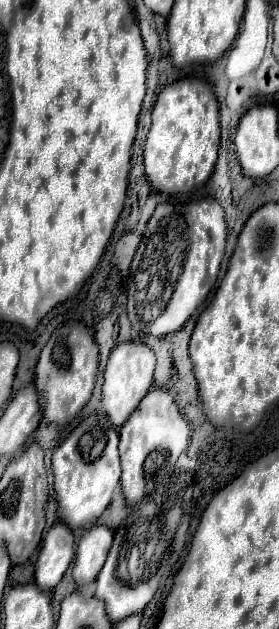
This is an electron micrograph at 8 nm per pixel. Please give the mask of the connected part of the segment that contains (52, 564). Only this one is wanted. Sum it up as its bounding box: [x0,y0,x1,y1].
[35,522,75,590]

